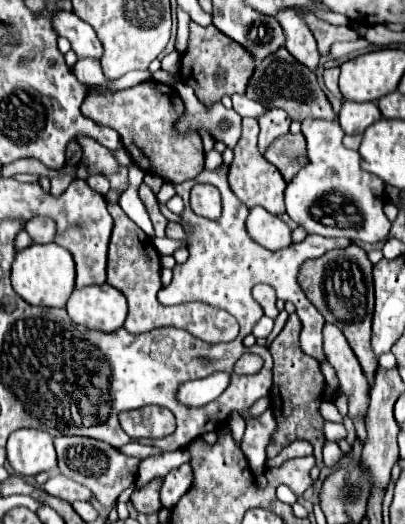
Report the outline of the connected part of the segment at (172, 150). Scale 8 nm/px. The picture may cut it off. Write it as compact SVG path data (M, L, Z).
M147 80L111 94L93 92L83 100L81 112L85 118L119 132L125 150L133 158L133 164L137 164L143 172L155 172L165 182L181 184L195 178L203 170L205 152L199 134L193 130L189 134L181 134L175 128L185 114L185 106L181 98L177 98L177 90L173 86Z

